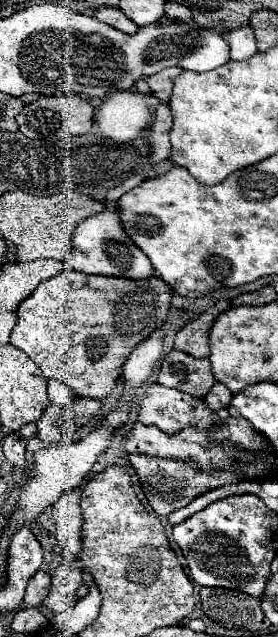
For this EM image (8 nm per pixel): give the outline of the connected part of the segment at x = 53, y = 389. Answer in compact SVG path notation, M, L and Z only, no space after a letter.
M49 380L49 386L47 386L47 394L49 394L49 400L51 404L55 406L71 406L75 404L77 396L71 392L71 388L59 380Z

